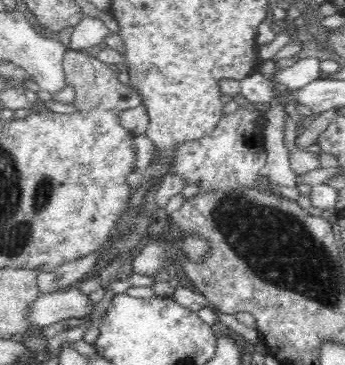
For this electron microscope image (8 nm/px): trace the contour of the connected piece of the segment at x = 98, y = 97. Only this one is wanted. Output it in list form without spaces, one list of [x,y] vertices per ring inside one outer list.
[[[69,49],[64,53],[62,62],[66,85],[75,88],[73,105],[77,109],[89,109],[89,107],[107,107],[108,109],[133,109],[142,105],[142,97],[133,86],[119,82],[117,68],[103,64],[99,59],[86,52]]]

